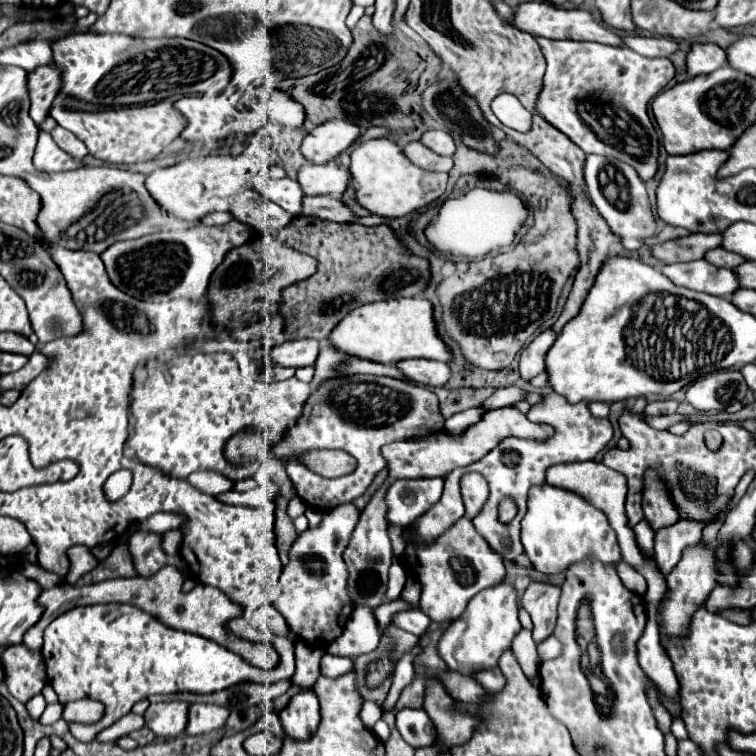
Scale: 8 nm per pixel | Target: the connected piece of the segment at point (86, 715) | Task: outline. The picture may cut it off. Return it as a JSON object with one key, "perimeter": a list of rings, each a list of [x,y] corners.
{"perimeter":[[[75,700],[65,704],[63,718],[77,724],[95,724],[103,718],[103,710],[103,704],[97,700]]]}

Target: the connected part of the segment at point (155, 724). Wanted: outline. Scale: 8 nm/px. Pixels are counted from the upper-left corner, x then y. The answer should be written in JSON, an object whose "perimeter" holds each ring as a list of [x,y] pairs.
{"perimeter":[[[185,702],[151,704],[145,712],[145,726],[155,736],[175,738],[175,736],[185,732],[187,708],[189,708],[189,704],[185,704]]]}

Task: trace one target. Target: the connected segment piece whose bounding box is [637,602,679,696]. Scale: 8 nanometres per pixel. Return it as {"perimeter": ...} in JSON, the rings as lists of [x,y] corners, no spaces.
{"perimeter":[[[647,602],[647,626],[637,640],[637,660],[643,672],[659,686],[665,696],[675,696],[679,692],[679,680],[675,676],[673,664],[659,642],[659,612],[655,604]]]}

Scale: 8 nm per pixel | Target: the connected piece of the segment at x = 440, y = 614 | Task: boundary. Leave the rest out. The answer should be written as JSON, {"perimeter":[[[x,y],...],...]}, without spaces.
{"perimeter":[[[461,518],[437,544],[429,544],[429,548],[421,548],[421,552],[413,552],[405,548],[403,564],[415,574],[423,586],[419,608],[433,620],[433,622],[453,622],[457,620],[467,602],[481,590],[497,586],[505,580],[505,566],[501,556],[485,544],[485,538],[473,528],[471,518]]]}

